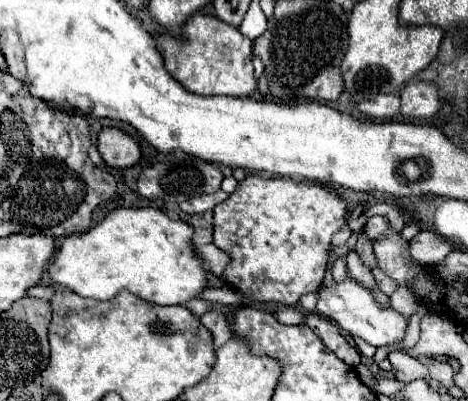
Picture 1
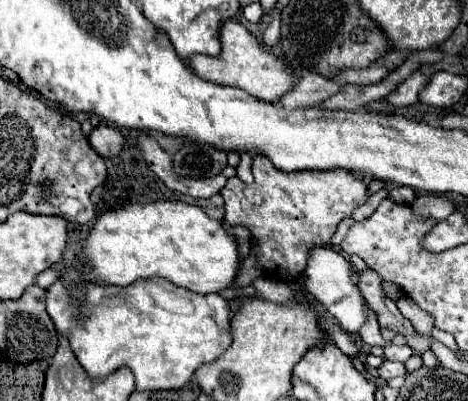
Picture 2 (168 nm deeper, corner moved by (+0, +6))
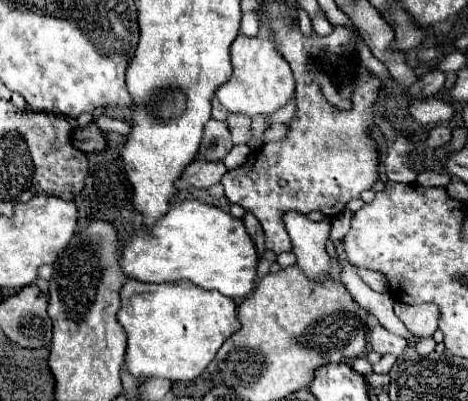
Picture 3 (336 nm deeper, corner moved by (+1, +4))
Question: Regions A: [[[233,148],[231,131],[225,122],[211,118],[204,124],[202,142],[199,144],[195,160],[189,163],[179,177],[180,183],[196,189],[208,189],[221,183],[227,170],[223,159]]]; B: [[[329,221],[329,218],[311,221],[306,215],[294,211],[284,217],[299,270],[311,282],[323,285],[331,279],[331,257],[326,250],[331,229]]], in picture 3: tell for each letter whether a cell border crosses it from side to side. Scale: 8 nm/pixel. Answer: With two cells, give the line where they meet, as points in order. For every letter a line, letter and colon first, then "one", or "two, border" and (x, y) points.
A: two, border (195, 160), (209, 161), (222, 162)
B: one

